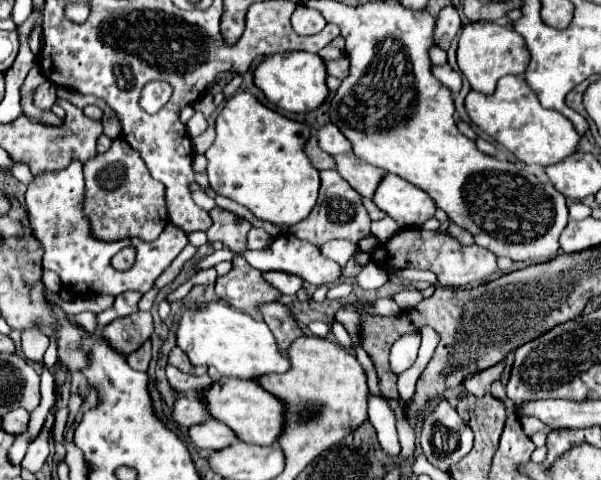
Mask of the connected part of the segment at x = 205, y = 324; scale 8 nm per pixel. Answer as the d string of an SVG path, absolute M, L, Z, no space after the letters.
M212 302L206 308L186 310L178 324L176 344L188 354L194 366L214 366L220 376L252 380L262 374L280 374L290 368L288 360L278 352L274 336L264 322L254 320L252 316L222 302Z

